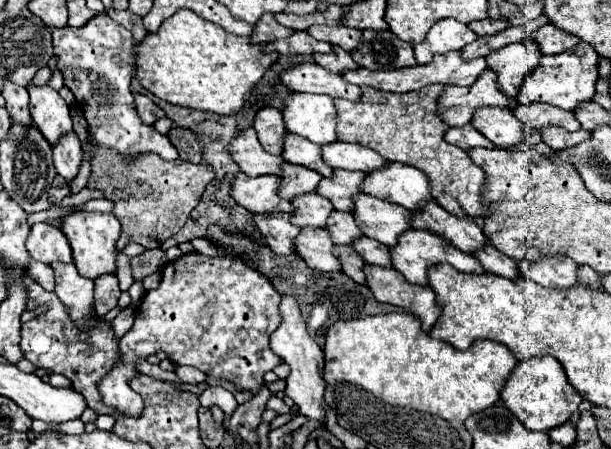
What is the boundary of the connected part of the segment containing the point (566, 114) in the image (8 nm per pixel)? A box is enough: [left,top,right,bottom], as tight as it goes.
[514,103,580,131]

